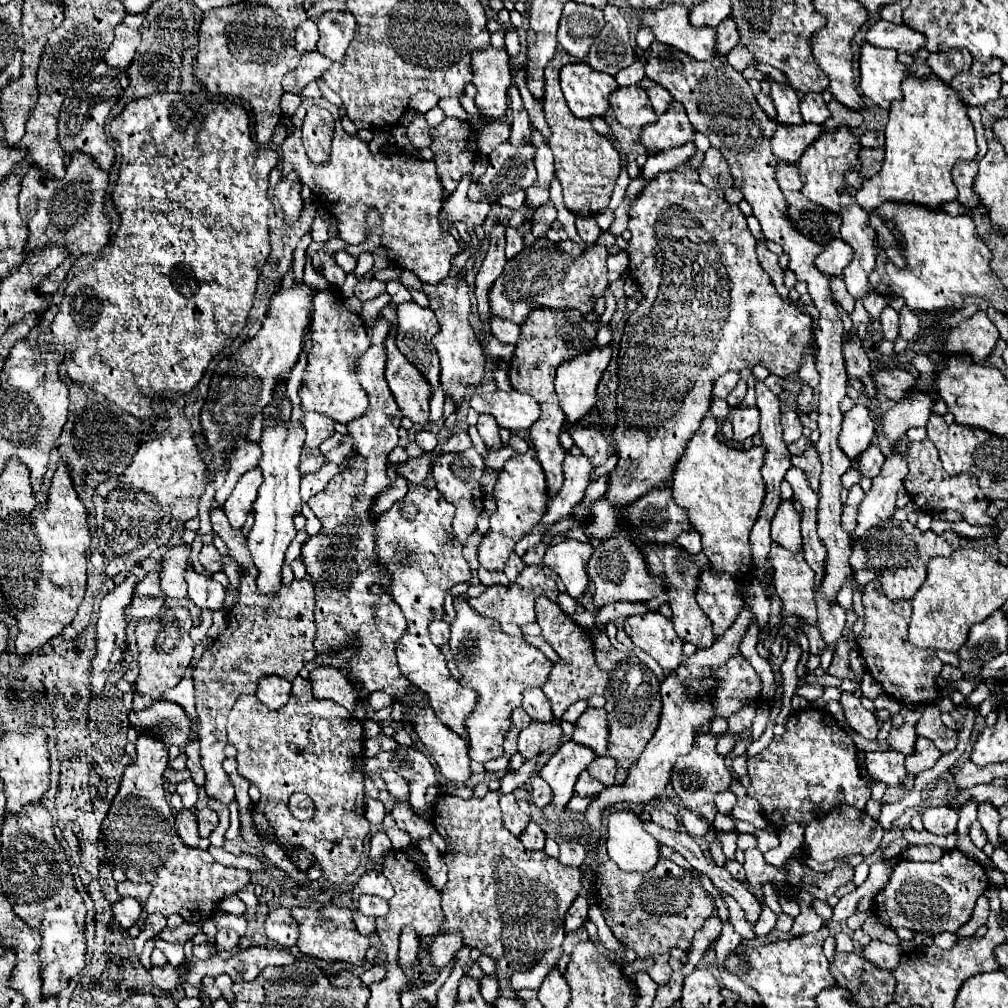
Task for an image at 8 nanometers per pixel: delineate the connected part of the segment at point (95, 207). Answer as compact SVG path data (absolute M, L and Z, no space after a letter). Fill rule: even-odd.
M75 151L71 155L71 161L67 165L67 175L63 179L55 179L51 175L45 175L39 167L29 167L29 171L23 175L21 181L21 193L19 193L19 213L29 225L29 241L27 251L47 245L47 243L63 243L69 247L69 251L77 253L99 253L111 235L111 227L107 221L107 215L103 211L105 207L105 195L109 189L109 173L105 173L93 157L89 157L83 151Z

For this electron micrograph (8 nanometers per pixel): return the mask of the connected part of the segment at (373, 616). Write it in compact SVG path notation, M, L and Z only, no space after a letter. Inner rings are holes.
M381 317L373 327L367 329L371 347L357 361L357 379L369 397L369 409L353 419L347 429L355 441L355 455L347 459L351 469L335 475L327 489L307 501L315 517L323 523L323 531L315 537L309 537L303 545L303 563L307 573L313 575L313 583L317 585L317 603L315 603L315 649L317 653L327 653L339 649L347 643L349 633L359 635L359 653L351 661L349 671L357 677L357 681L369 691L383 691L395 701L401 701L409 691L409 681L399 673L395 645L405 632L406 619L398 605L389 601L389 595L373 595L369 587L377 581L389 581L389 573L377 565L375 555L375 537L373 537L373 519L369 517L369 509L373 505L375 495L389 489L391 481L387 477L387 455L397 445L397 429L401 421L401 411L393 401L389 385L385 381L385 349L383 343L391 331L391 323Z

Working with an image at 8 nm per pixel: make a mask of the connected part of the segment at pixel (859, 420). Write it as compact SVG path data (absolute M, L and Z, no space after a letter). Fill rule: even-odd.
M857 403L851 411L843 413L843 429L839 433L841 451L853 461L873 443L873 419L865 405Z

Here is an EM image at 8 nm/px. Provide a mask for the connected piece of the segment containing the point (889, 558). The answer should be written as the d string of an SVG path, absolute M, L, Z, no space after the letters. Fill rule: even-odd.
M891 517L885 521L885 525L877 529L869 529L869 533L865 533L861 541L857 541L857 549L853 549L849 557L849 565L853 569L875 571L877 579L881 581L885 593L891 599L911 599L925 581L929 559L935 555L949 557L951 553L953 553L953 547L941 535L935 535L931 531L921 533L909 521L899 523Z

